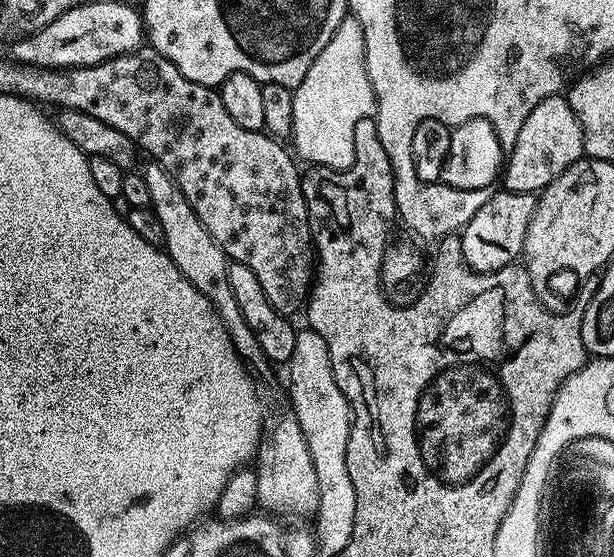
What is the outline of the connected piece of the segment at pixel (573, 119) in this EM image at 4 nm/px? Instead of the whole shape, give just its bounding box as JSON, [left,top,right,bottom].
[503,94,585,195]

